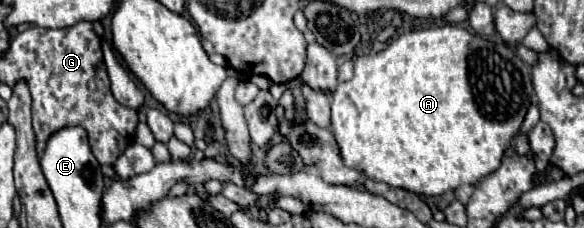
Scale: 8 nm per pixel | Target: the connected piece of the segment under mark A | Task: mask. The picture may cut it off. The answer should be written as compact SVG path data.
M453 24L411 30L391 40L385 50L355 58L355 76L333 92L331 132L345 166L393 188L439 196L461 184L477 184L501 166L503 152L531 106L531 96L531 66L503 42L483 40Z

